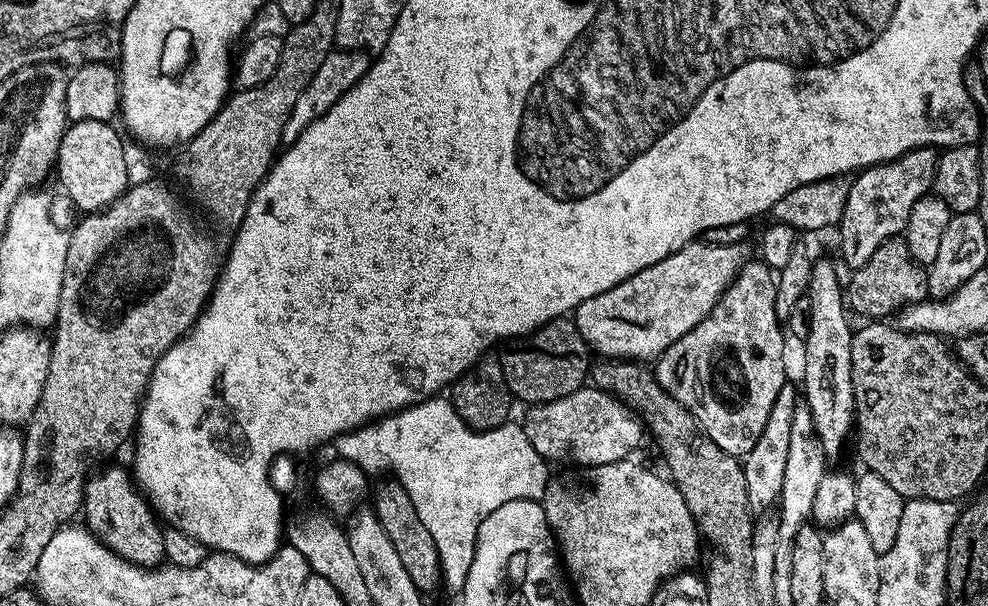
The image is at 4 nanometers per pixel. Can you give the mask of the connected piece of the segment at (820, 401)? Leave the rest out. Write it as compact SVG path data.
M820 258L813 259L812 273L810 274L809 286L808 286L806 295L807 295L808 301L810 302L810 334L808 336L803 337L803 340L802 340L802 344L804 344L804 388L802 386L802 400L803 400L803 403L808 406L809 412L813 416L813 430L816 432L817 441L821 444L821 448L824 451L825 456L827 456L827 459L829 461L834 462L834 460L838 459L839 456L843 454L844 443L846 443L847 440L849 443L850 437L853 435L854 425L856 422L856 399L854 398L854 382L852 381L852 367L850 366L850 346L852 345L852 334L853 334L854 328L853 328L853 325L851 326L848 325L848 316L850 317L850 312L849 312L849 309L846 307L846 292L845 292L845 289L842 287L842 280L840 284L840 276L838 273L836 273L836 268L834 265L831 264L830 261L820 260Z

